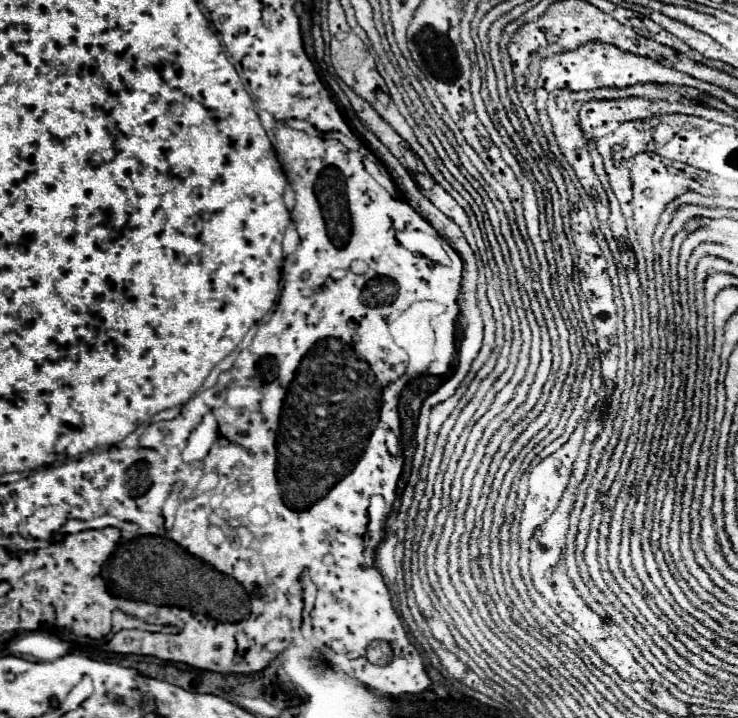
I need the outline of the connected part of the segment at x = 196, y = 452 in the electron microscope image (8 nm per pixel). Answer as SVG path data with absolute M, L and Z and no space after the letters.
M208 412L202 422L196 426L196 430L190 434L188 438L188 446L182 452L182 460L184 462L194 462L194 460L202 460L212 444L220 438L220 430L218 430L218 422L214 418L212 412Z

